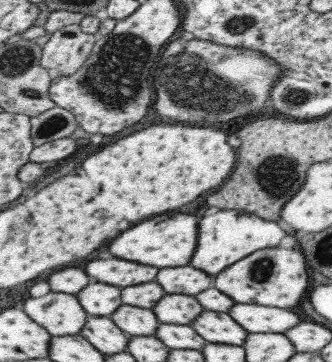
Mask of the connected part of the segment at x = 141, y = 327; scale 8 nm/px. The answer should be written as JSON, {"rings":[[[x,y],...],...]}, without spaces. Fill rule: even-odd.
{"rings":[[[119,306],[111,314],[111,320],[127,336],[153,336],[157,328],[157,320],[151,310],[139,310],[133,306]]]}

